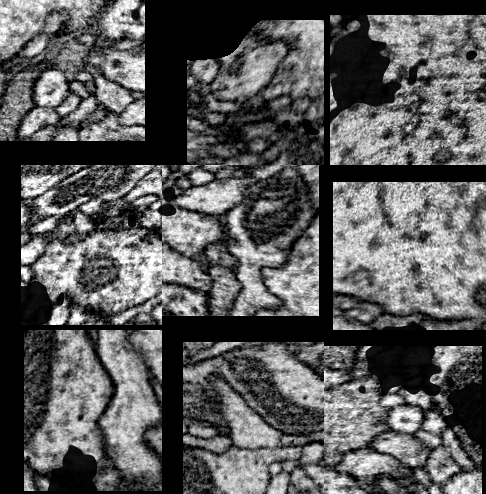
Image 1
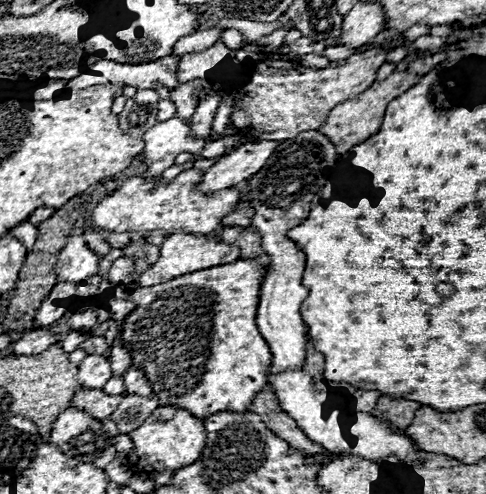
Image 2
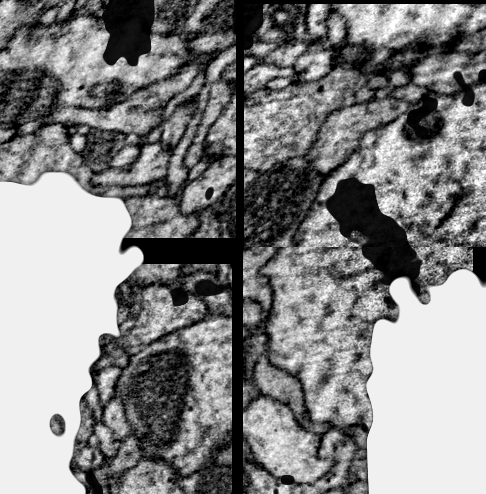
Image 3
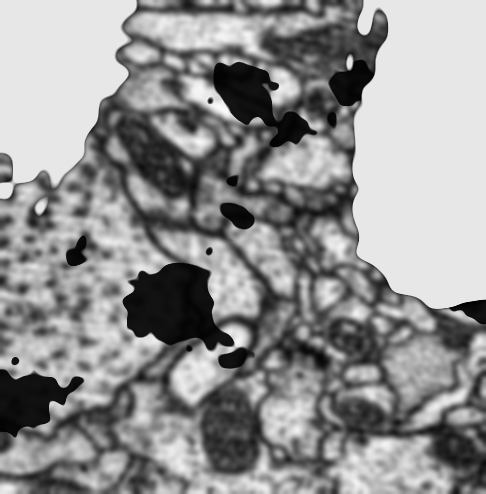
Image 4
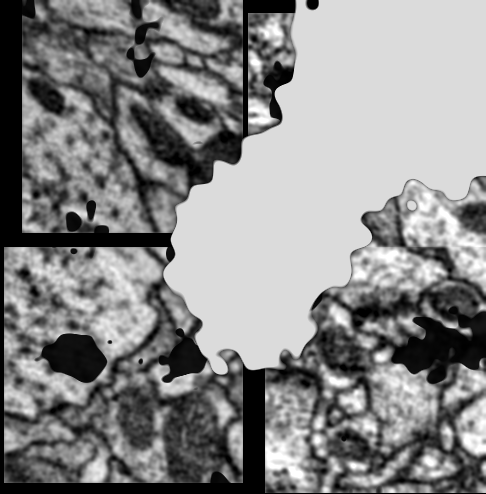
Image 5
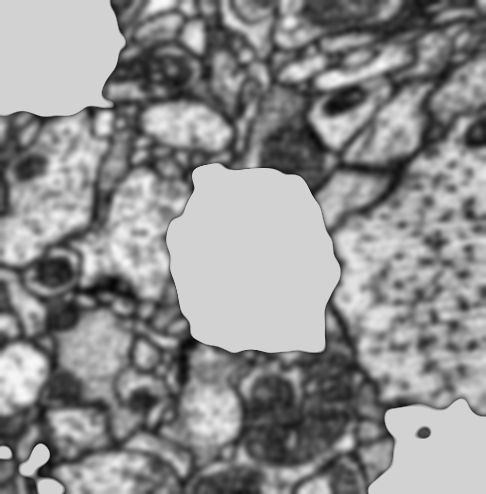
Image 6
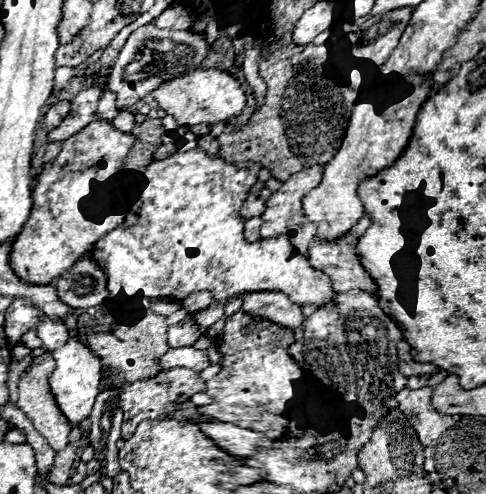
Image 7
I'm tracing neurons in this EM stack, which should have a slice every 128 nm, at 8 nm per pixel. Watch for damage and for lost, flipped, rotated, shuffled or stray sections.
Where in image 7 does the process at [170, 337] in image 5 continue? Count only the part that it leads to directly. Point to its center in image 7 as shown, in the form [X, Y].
[337, 260]

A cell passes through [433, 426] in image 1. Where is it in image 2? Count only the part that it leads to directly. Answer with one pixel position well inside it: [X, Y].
[118, 355]

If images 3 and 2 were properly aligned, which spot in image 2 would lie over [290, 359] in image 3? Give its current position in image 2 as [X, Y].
[321, 319]

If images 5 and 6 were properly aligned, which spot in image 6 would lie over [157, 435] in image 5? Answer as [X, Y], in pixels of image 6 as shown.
[294, 426]

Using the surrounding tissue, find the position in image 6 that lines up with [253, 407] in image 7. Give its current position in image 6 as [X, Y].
[216, 435]

